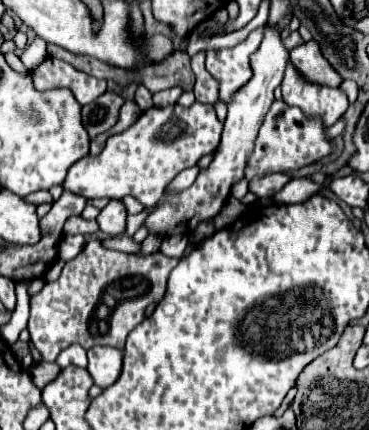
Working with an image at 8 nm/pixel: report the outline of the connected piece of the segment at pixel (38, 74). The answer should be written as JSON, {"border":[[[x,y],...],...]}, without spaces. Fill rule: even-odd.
{"border":[[[47,56],[37,68],[31,70],[31,74],[37,90],[69,88],[79,104],[89,104],[99,98],[105,92],[107,84],[105,80],[93,78],[55,56]]]}

